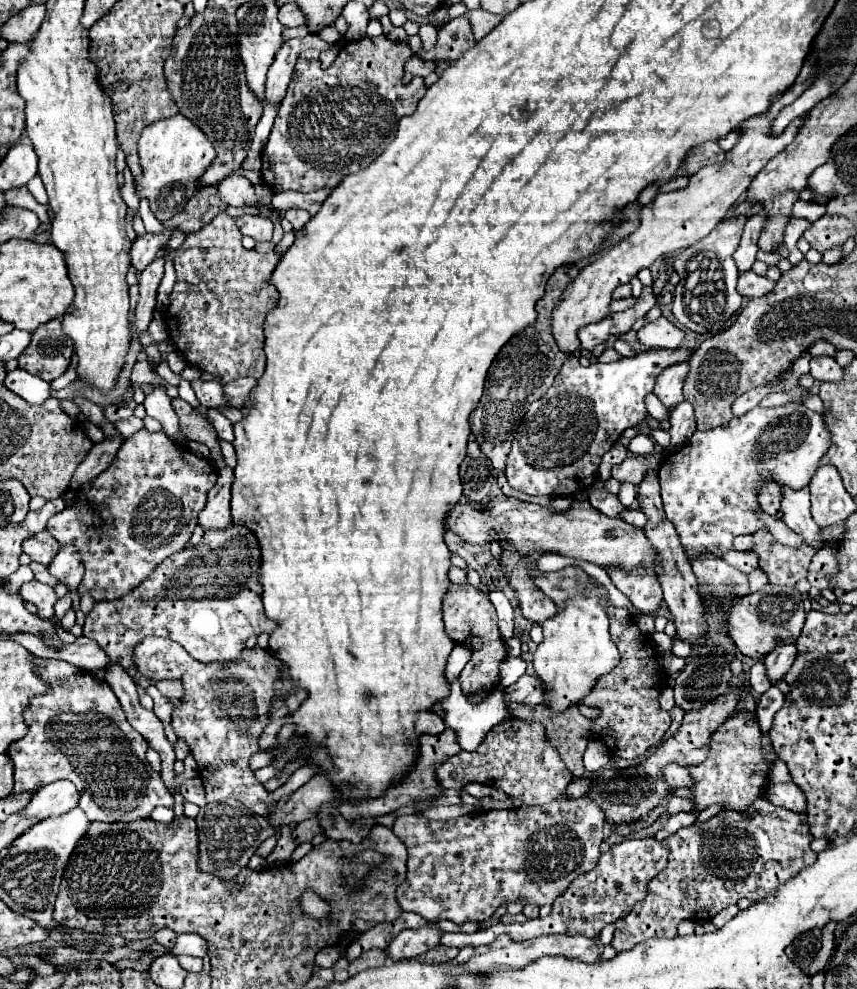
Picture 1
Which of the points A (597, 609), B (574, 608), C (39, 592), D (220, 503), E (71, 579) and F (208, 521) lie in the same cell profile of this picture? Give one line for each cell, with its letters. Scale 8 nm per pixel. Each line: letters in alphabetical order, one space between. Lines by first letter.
A B
C
D F
E

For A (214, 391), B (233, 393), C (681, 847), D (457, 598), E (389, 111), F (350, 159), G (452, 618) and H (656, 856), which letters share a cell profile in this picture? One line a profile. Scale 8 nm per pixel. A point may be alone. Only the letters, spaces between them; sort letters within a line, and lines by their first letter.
A
B
C
D G
E F
H

